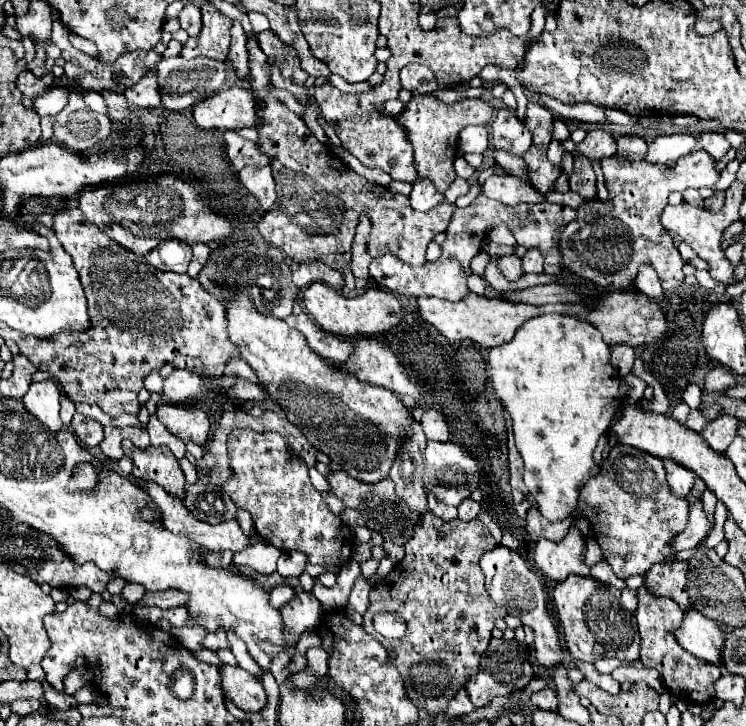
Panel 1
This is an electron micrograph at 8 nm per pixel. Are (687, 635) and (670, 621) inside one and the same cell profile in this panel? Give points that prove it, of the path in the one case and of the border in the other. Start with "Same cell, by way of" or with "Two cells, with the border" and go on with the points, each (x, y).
Two cells, with the border (685, 612), (682, 624), (675, 632), (678, 643), (688, 653), (694, 655), (694, 657), (722, 667)

